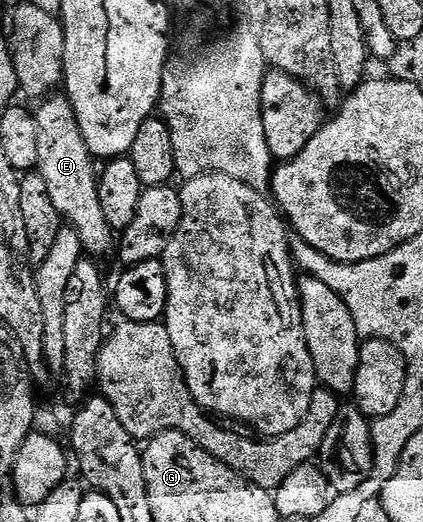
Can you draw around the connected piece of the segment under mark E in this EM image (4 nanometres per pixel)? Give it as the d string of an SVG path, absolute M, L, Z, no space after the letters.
M49 96L39 103L40 111L35 111L38 140L38 173L46 180L46 188L50 191L50 200L54 200L54 208L58 208L61 219L73 226L84 245L84 253L88 256L100 256L114 246L114 231L106 224L106 216L102 212L102 200L98 200L98 166L91 152L86 148L86 140L82 140L82 128L78 128L78 120L71 102L67 97Z

